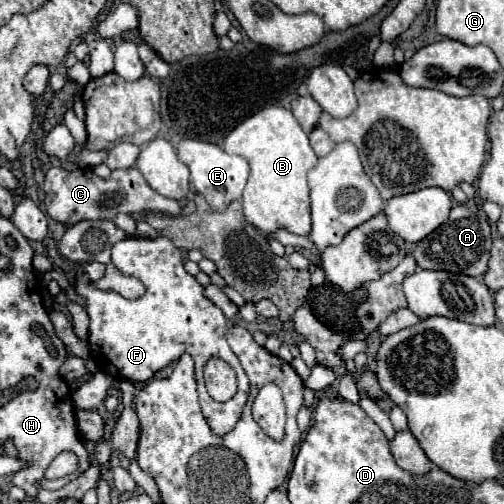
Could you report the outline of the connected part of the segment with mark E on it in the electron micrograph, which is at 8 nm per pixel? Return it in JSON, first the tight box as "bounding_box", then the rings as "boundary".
{"bounding_box":[178,138,250,212],"boundary":[[[188,138],[178,144],[178,160],[188,166],[190,180],[192,180],[196,192],[200,192],[208,200],[212,210],[224,212],[230,202],[240,200],[242,190],[248,180],[248,170],[250,170],[248,162],[242,156],[232,156],[232,154],[226,154],[216,144]]]}

